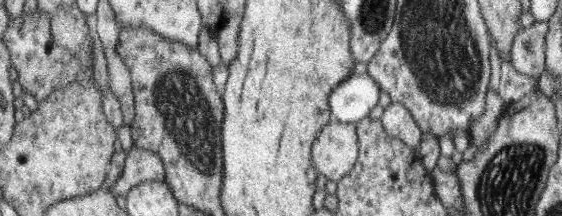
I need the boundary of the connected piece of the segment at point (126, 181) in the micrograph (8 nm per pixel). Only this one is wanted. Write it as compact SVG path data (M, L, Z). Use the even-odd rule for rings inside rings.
M131 147L126 156L121 176L109 186L113 196L126 195L134 186L143 181L165 181L165 167L157 151Z

